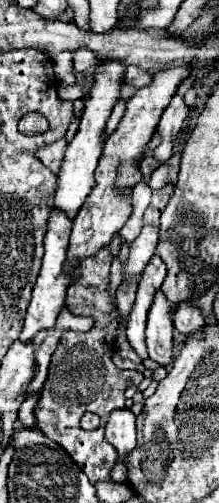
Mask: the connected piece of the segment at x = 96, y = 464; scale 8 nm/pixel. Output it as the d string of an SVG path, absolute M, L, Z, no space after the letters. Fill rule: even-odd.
M109 248L99 250L95 256L85 258L81 262L81 278L73 286L67 288L67 300L65 306L71 314L77 316L91 316L95 318L95 328L89 332L65 332L57 346L57 356L51 358L49 364L49 376L43 386L43 392L35 406L35 418L37 428L43 430L43 434L49 440L55 440L87 474L91 484L99 480L111 480L111 468L115 464L117 452L115 448L105 440L105 424L107 416L113 410L125 408L125 390L129 382L137 386L143 380L141 372L135 370L119 370L111 356L115 352L115 340L117 340L117 328L121 314L117 310L115 300L109 296L109 266L113 256L109 256ZM65 374L85 374L85 376L65 376ZM93 410L101 418L101 426L93 432L87 432L79 426L79 420L85 412Z

